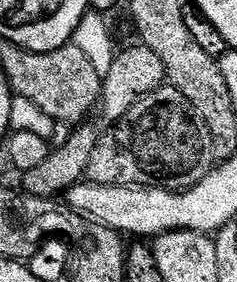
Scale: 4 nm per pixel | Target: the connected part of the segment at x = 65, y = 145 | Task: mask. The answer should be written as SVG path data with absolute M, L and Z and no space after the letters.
M135 43L129 49L124 49L115 54L110 63L110 71L103 74L100 87L100 103L98 106L98 118L104 126L95 125L95 120L89 119L73 128L72 133L60 146L49 152L47 159L42 162L42 167L34 167L34 171L26 171L22 175L22 189L29 197L35 197L41 201L60 199L67 194L69 189L81 184L85 180L88 168L90 167L90 155L94 155L94 147L98 147L100 136L106 132L105 127L111 127L121 121L146 95L161 88L166 78L162 59L150 51L143 43Z

